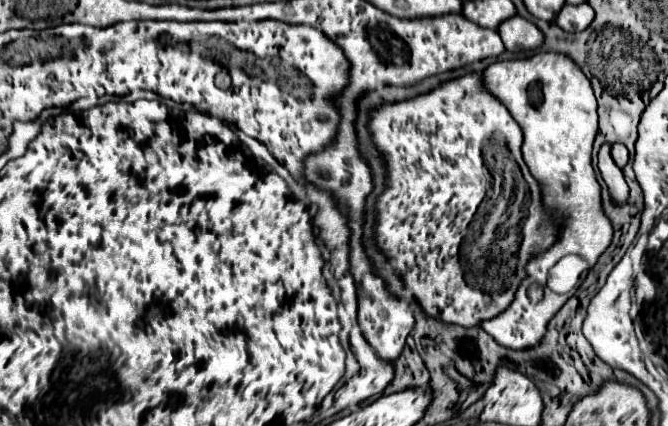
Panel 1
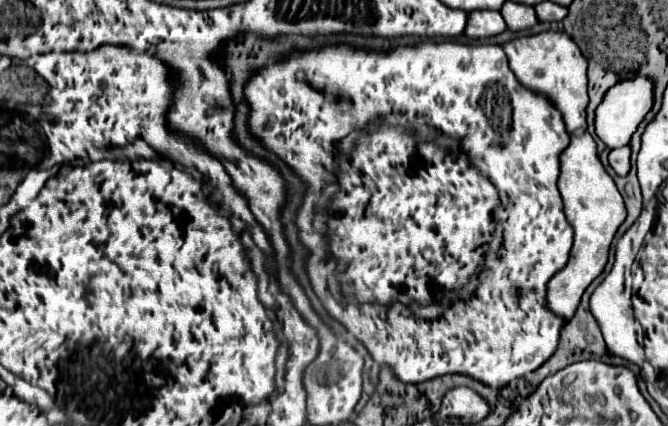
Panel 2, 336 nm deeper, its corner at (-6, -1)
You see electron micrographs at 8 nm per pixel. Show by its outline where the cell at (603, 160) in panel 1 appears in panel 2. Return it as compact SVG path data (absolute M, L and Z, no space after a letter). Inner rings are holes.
M636 77L636 79L628 79L628 81L620 81L618 85L614 85L604 101L600 103L600 107L596 109L596 135L606 143L606 147L616 149L616 147L624 147L630 143L632 133L636 131L636 127L640 125L640 121L646 117L646 113L652 107L652 81L644 79L644 77Z

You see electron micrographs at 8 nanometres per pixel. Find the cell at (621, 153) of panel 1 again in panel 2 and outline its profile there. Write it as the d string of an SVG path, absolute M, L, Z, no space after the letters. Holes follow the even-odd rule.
M618 147L618 149L612 149L610 151L610 157L608 157L612 169L618 173L618 175L626 175L630 171L630 147Z

